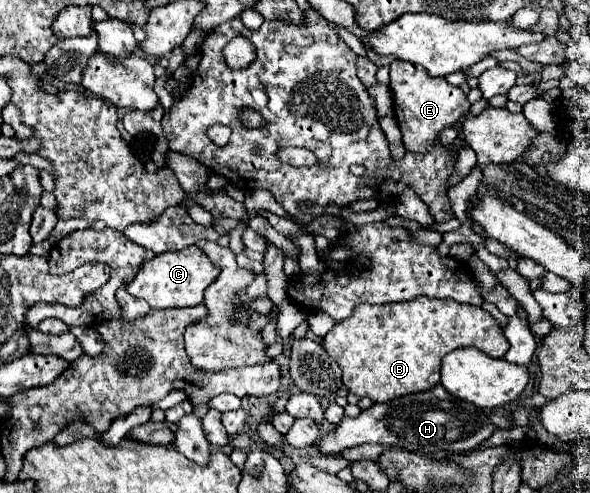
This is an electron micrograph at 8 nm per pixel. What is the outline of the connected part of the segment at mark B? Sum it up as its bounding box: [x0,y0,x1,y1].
[324,297,510,403]

